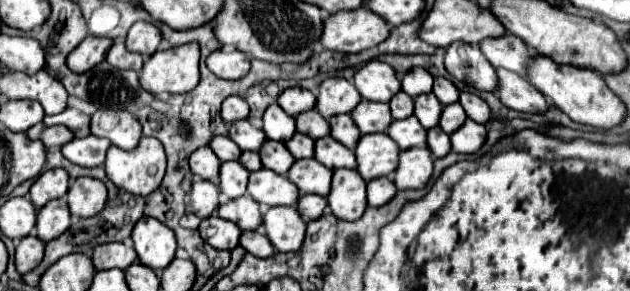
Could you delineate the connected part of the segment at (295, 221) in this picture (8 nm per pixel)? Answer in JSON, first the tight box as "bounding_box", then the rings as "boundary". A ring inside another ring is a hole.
{"bounding_box":[263,206,305,252],"boundary":[[[295,206],[267,208],[263,214],[263,230],[279,252],[299,250],[305,238],[305,222]]]}

